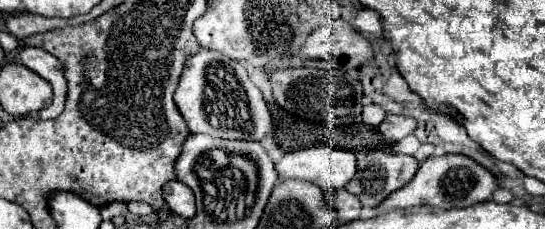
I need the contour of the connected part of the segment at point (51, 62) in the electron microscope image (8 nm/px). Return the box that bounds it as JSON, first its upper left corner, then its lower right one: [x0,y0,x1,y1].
[21,47,67,121]

